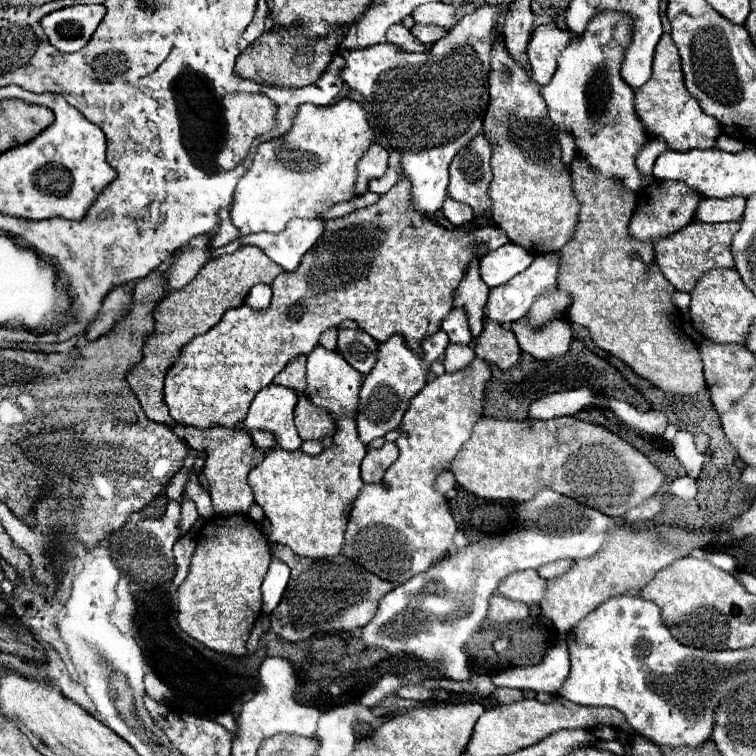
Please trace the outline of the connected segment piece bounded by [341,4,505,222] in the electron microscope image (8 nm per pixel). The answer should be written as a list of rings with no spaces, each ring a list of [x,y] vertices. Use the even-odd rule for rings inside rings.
[[[481,6],[473,12],[465,14],[453,28],[447,32],[445,38],[437,40],[427,52],[427,64],[417,64],[417,54],[401,52],[393,44],[375,44],[369,48],[357,48],[351,50],[345,56],[345,68],[341,72],[343,82],[349,84],[349,88],[363,94],[371,126],[375,128],[377,136],[397,150],[401,154],[401,168],[405,178],[411,182],[411,200],[417,212],[423,216],[429,216],[433,222],[437,222],[435,214],[441,210],[443,200],[447,196],[447,184],[449,184],[449,164],[453,156],[469,144],[473,136],[477,136],[483,130],[483,116],[487,112],[489,102],[489,52],[491,52],[491,40],[493,40],[493,26],[503,24],[503,10],[505,6]]]

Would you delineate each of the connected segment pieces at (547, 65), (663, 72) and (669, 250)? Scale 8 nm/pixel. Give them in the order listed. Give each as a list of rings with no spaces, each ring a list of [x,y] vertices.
[[[543,24],[535,28],[527,46],[527,56],[531,64],[531,78],[539,86],[549,84],[557,68],[557,56],[569,38],[571,34],[567,30],[559,30],[555,24]]]
[[[667,32],[661,36],[655,50],[653,76],[641,88],[635,88],[633,92],[635,92],[637,118],[645,124],[645,130],[651,138],[665,140],[669,150],[677,150],[677,152],[695,150],[695,148],[697,150],[715,148],[715,140],[723,132],[721,124],[715,118],[707,116],[697,104],[697,100],[685,90],[679,52]]]
[[[693,220],[683,230],[665,236],[663,240],[655,240],[655,262],[661,268],[663,276],[683,292],[691,292],[697,278],[713,268],[733,268],[733,256],[729,252],[731,240],[739,230],[739,222],[699,222]]]

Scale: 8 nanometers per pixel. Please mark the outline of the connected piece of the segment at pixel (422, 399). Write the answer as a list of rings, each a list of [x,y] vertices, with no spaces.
[[[475,358],[465,370],[429,380],[411,400],[399,426],[401,434],[395,440],[401,456],[387,470],[383,482],[365,484],[353,502],[343,544],[347,558],[399,586],[447,556],[457,524],[449,512],[447,498],[433,488],[437,478],[435,468],[451,460],[469,440],[475,422],[483,414],[483,390],[489,378],[487,364]]]

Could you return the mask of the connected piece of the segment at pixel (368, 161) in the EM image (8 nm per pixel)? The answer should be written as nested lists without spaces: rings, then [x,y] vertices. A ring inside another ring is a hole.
[[[371,144],[371,148],[363,154],[357,164],[357,182],[355,182],[355,196],[361,196],[369,190],[369,180],[381,178],[387,170],[387,150],[379,144]]]

